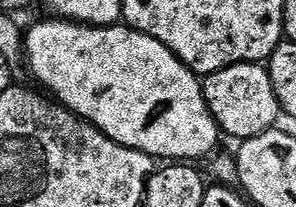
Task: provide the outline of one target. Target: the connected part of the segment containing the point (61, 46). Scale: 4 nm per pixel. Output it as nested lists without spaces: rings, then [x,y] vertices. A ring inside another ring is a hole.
[[[48,21],[37,22],[24,31],[23,58],[29,61],[30,72],[65,109],[102,130],[111,140],[142,150],[154,160],[208,159],[218,149],[219,127],[207,108],[202,79],[180,62],[171,48],[124,24],[84,26],[81,22]]]

